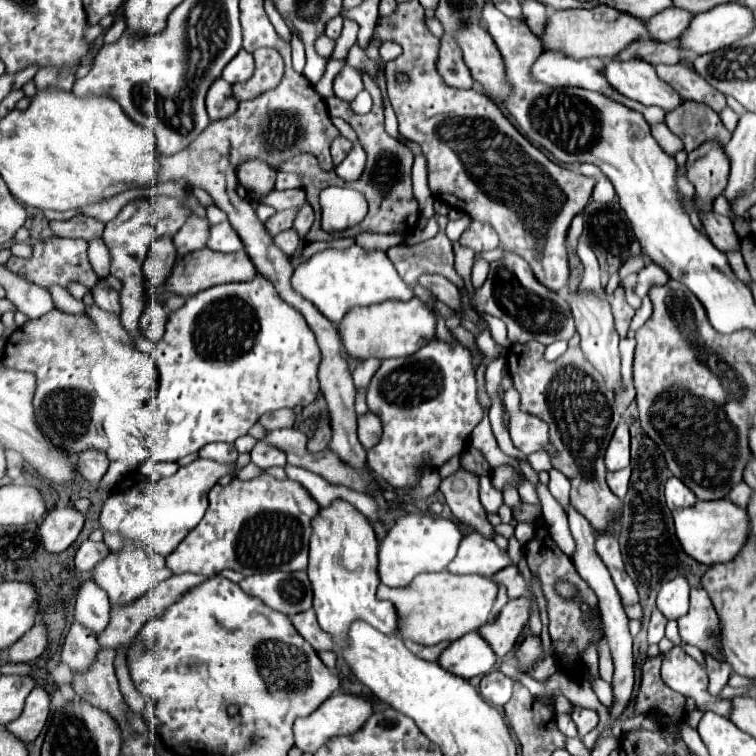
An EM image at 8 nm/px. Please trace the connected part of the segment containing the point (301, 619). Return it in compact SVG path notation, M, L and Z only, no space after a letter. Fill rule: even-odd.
M307 610L307 612L301 612L297 616L291 618L293 626L297 628L297 632L317 650L331 650L331 652L337 652L337 646L333 642L333 638L317 624L317 618L315 618L315 612L313 610Z

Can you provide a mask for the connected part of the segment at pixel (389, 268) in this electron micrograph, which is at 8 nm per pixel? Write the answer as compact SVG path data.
M359 244L345 250L327 248L313 254L307 262L295 268L291 286L297 294L305 296L305 300L313 302L315 308L333 324L339 324L347 310L355 306L371 306L385 300L413 298L413 288L399 278L387 254L383 250L365 250Z

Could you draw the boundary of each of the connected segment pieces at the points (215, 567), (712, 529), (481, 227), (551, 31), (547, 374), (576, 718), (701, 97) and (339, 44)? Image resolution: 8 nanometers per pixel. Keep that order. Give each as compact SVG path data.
M261 474L253 480L241 482L237 478L231 484L221 486L215 484L209 490L209 508L203 520L185 536L185 540L167 556L167 568L173 574L199 574L199 576L215 576L221 570L229 568L241 572L243 576L257 574L257 572L295 572L307 568L307 550L311 538L311 518L319 510L319 504L311 498L311 494L297 482L285 478L277 480L273 476Z
M715 500L715 502L697 502L689 508L681 508L673 512L675 534L681 542L681 548L693 560L713 566L719 562L729 562L737 556L737 552L745 544L745 536L749 534L749 516L745 508L735 506L731 500Z
M473 220L471 226L461 234L459 244L469 246L477 254L481 254L481 252L489 252L489 250L499 248L499 238L491 228L487 228L487 224L481 224L481 222Z
M603 4L595 8L577 8L577 10L557 10L547 18L545 30L541 34L541 42L545 50L561 52L569 58L583 60L591 56L599 58L613 58L621 48L625 48L629 42L637 40L645 34L645 24L639 18L633 18L629 14L621 14L615 8Z
M513 344L507 354L507 366L515 390L521 396L521 410L539 416L549 424L551 440L559 450L553 468L561 470L571 482L571 506L583 514L593 528L601 530L611 518L621 514L621 500L613 496L605 482L605 448L619 422L615 398L593 366L581 356L579 348L569 348L557 362L543 360L543 344Z
M577 708L573 712L573 722L579 728L579 738L583 738L585 734L589 734L593 728L597 728L599 724L599 714L595 710L585 710L585 708Z
M661 64L655 70L657 70L657 76L661 80L665 80L667 84L671 84L683 98L695 100L695 102L701 102L701 104L707 104L717 114L723 108L727 108L725 94L717 92L709 82L701 80L701 76L697 76L697 72L693 72L685 64L673 64L673 66Z
M345 20L345 22L343 22L343 32L341 32L341 36L335 40L333 58L345 58L345 56L347 56L347 50L349 50L349 48L355 44L355 40L357 40L357 30L359 30L357 22L353 22L353 20Z

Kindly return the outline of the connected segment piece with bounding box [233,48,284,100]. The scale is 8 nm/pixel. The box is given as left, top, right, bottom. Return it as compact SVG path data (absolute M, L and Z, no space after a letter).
M260 48L253 53L255 70L247 82L235 84L237 100L251 100L281 82L284 74L284 62L280 54L271 48Z

